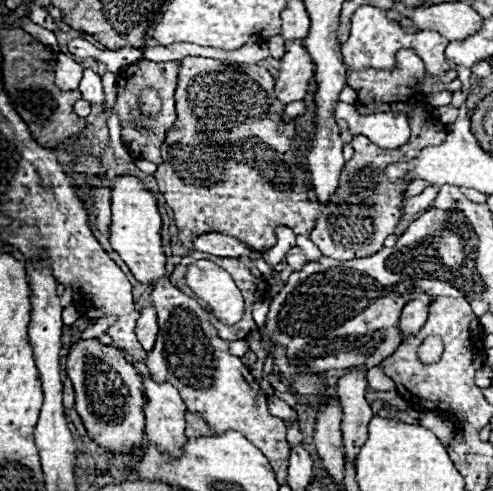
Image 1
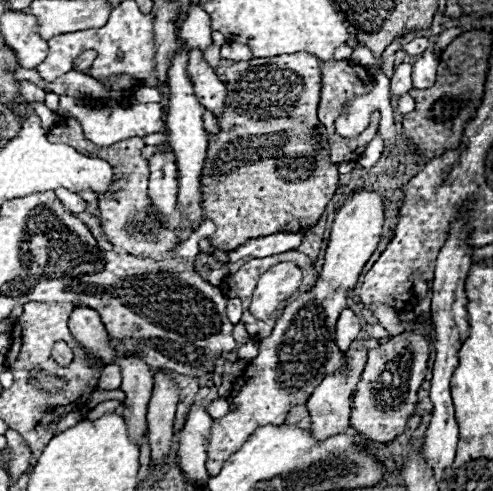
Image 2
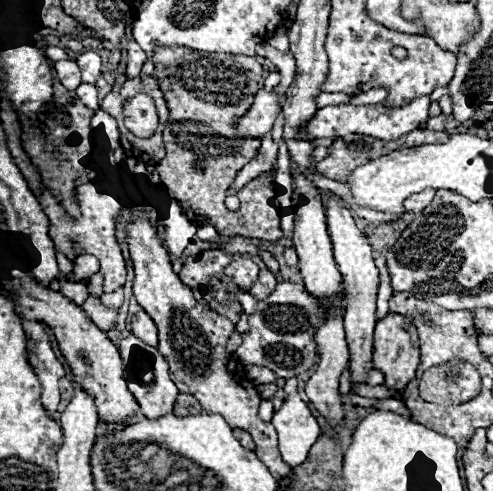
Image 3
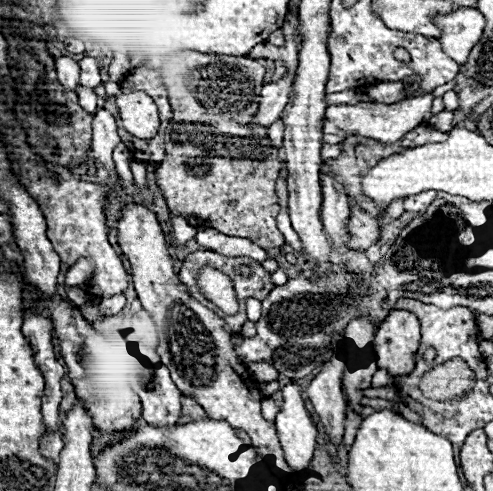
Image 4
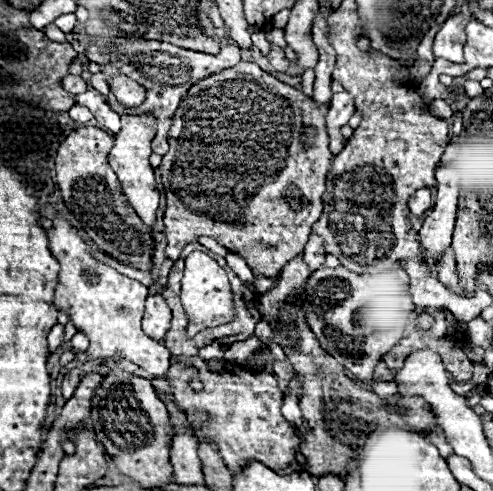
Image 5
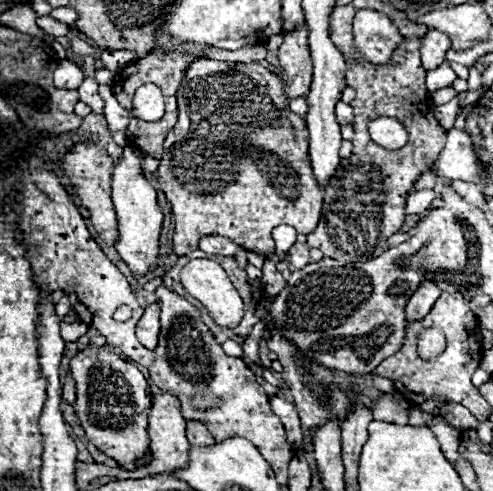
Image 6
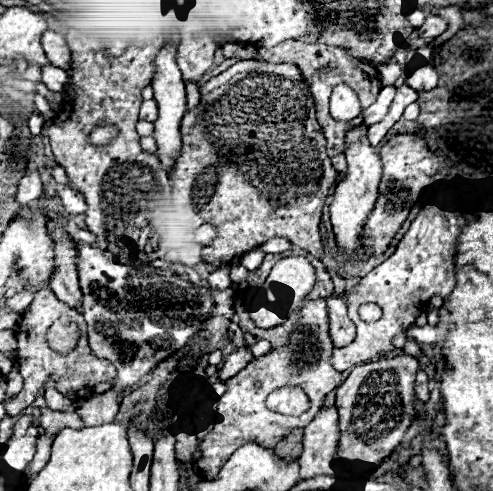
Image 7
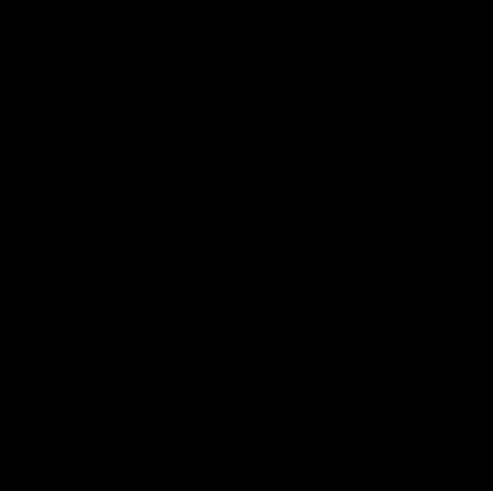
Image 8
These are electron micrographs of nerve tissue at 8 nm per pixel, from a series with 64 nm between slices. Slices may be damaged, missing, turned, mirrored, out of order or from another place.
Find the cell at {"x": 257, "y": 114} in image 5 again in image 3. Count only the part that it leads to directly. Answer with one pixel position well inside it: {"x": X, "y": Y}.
{"x": 206, "y": 93}

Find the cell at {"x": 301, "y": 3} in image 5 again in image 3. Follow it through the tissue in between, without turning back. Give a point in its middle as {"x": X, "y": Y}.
{"x": 260, "y": 119}

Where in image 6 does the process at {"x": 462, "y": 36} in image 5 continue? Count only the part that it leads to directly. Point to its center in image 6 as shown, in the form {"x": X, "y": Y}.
{"x": 436, "y": 44}

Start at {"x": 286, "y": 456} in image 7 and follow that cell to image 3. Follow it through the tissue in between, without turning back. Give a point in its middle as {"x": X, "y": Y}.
{"x": 188, "y": 404}

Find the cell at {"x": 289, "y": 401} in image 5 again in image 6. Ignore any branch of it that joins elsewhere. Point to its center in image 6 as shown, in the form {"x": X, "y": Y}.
{"x": 287, "y": 412}

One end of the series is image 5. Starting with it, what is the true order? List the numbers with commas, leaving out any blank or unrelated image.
5, 7, 6, 1, 2, 4, 3

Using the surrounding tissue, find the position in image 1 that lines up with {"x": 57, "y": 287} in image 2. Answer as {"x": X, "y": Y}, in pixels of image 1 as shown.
{"x": 435, "y": 287}

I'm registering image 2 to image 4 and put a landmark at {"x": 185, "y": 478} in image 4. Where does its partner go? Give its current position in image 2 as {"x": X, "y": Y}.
{"x": 307, "y": 478}

